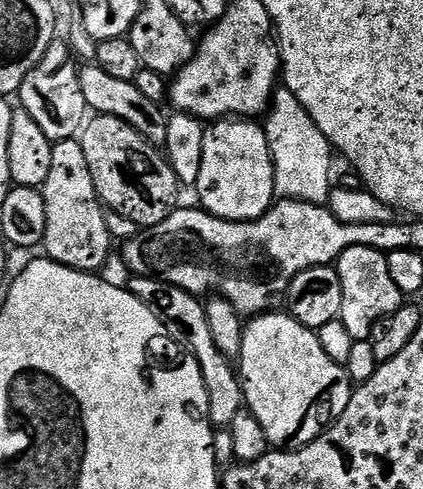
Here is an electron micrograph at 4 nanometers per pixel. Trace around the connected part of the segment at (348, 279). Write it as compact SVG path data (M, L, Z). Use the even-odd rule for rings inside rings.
M355 246L336 260L335 267L343 286L343 306L339 319L343 326L347 326L354 342L369 340L373 328L385 317L395 314L403 303L403 293L391 279L391 270L387 270L387 255L367 246Z

